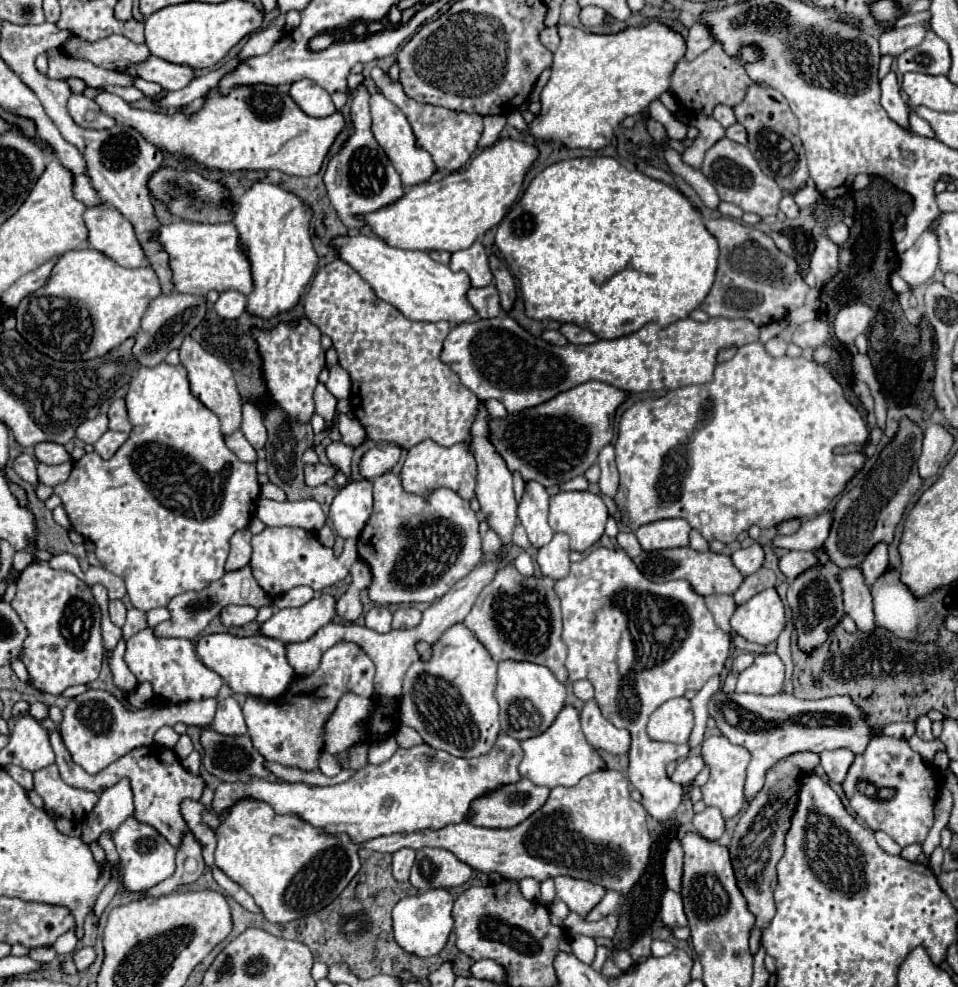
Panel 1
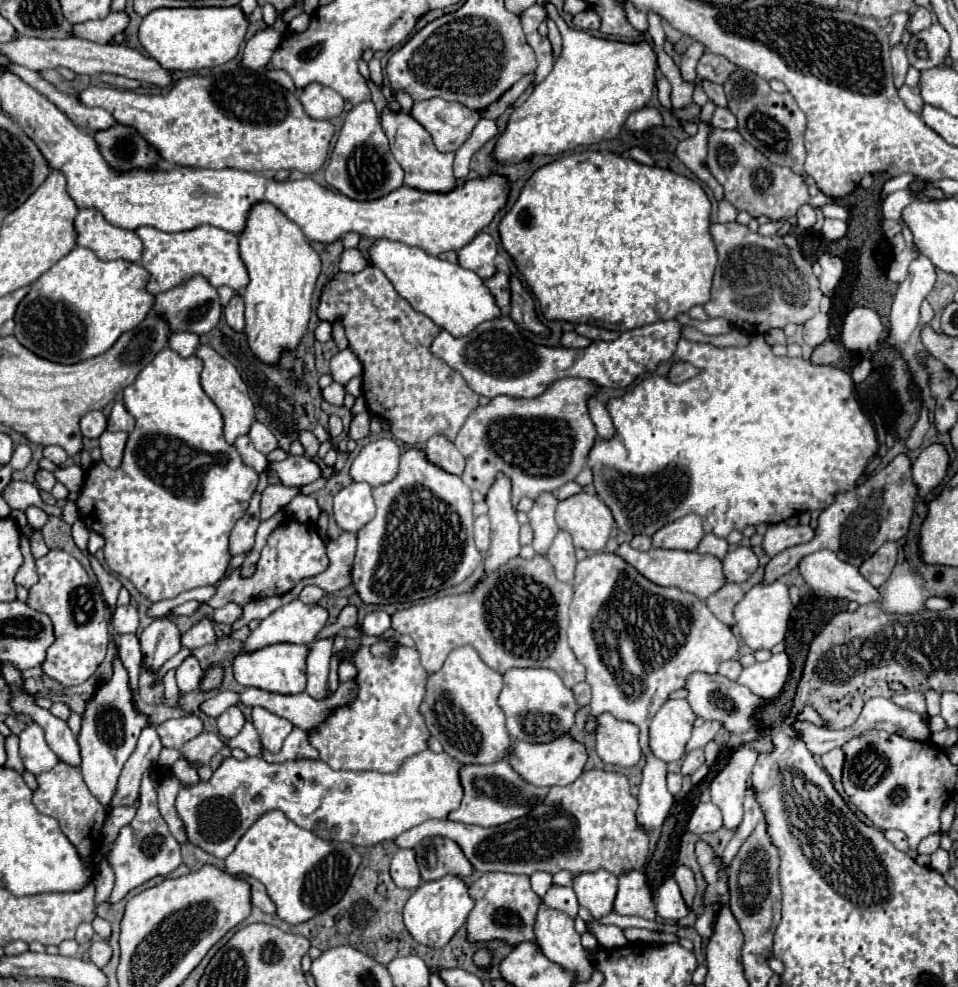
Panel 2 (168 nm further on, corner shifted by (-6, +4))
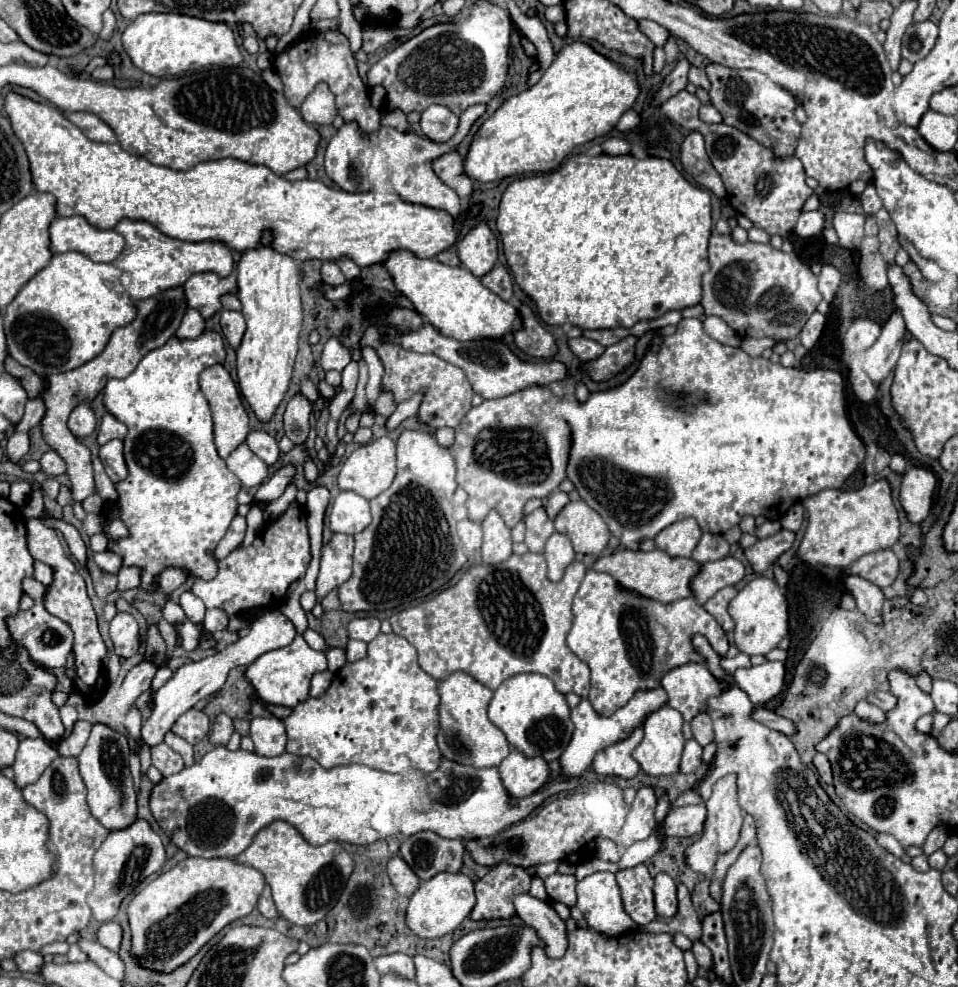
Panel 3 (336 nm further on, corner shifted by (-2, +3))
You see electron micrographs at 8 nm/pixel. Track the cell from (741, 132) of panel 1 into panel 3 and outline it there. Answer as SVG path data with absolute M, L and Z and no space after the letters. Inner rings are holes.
M710 104L710 106L702 106L700 108L700 120L708 122L708 124L720 124L722 122L722 114L718 114L718 110Z

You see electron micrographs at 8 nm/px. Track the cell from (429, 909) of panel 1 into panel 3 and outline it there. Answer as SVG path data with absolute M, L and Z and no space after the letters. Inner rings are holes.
M436 874L434 878L420 882L418 890L412 894L406 910L406 926L418 934L418 938L442 938L448 932L456 930L462 920L472 912L476 904L474 882L466 874Z

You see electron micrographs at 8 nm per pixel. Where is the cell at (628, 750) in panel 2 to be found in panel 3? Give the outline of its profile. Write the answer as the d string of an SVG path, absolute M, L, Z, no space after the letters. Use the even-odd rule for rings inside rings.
M636 726L628 738L622 742L610 744L606 750L600 750L594 756L592 768L602 776L620 776L620 778L634 778L640 770L638 762L632 758L634 746L642 740L642 726Z

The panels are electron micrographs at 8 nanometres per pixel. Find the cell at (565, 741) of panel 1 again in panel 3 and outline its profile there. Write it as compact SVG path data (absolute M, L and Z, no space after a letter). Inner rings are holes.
M512 750L498 766L500 778L512 796L528 796L540 790L550 778L550 766L544 758L526 758L520 750Z

